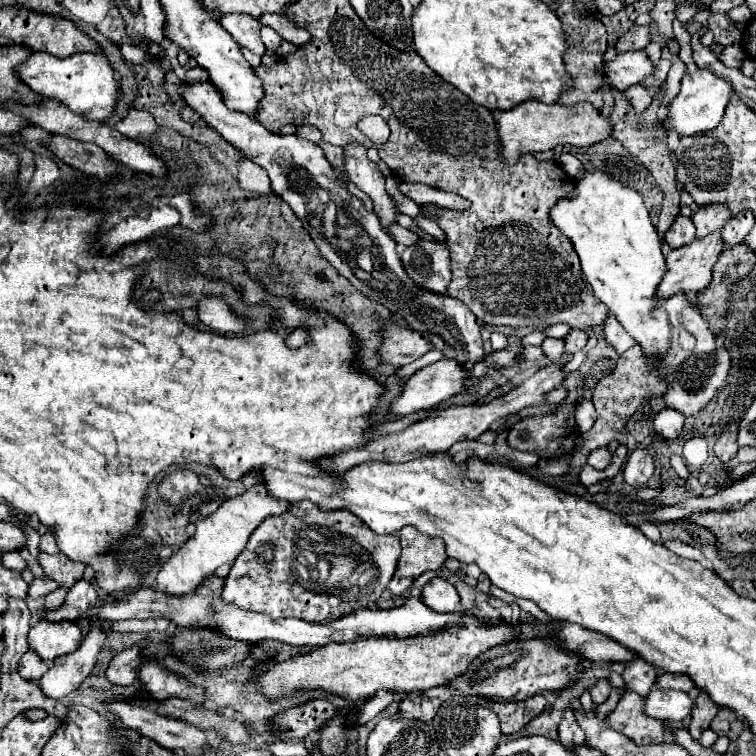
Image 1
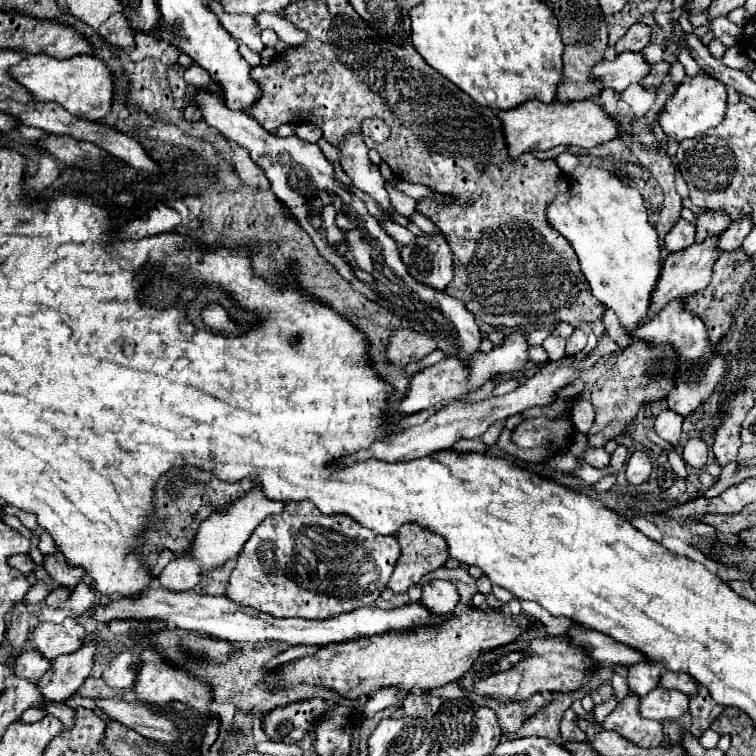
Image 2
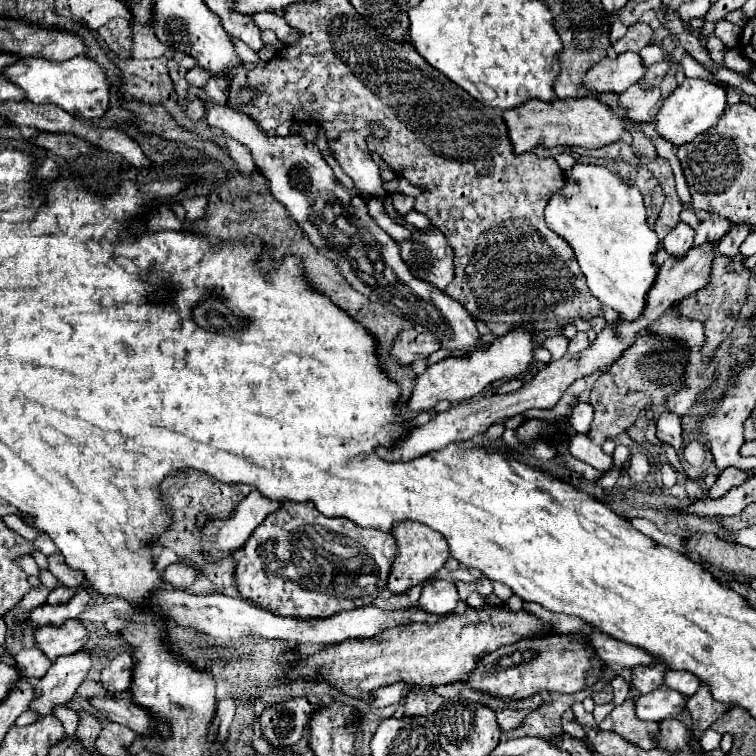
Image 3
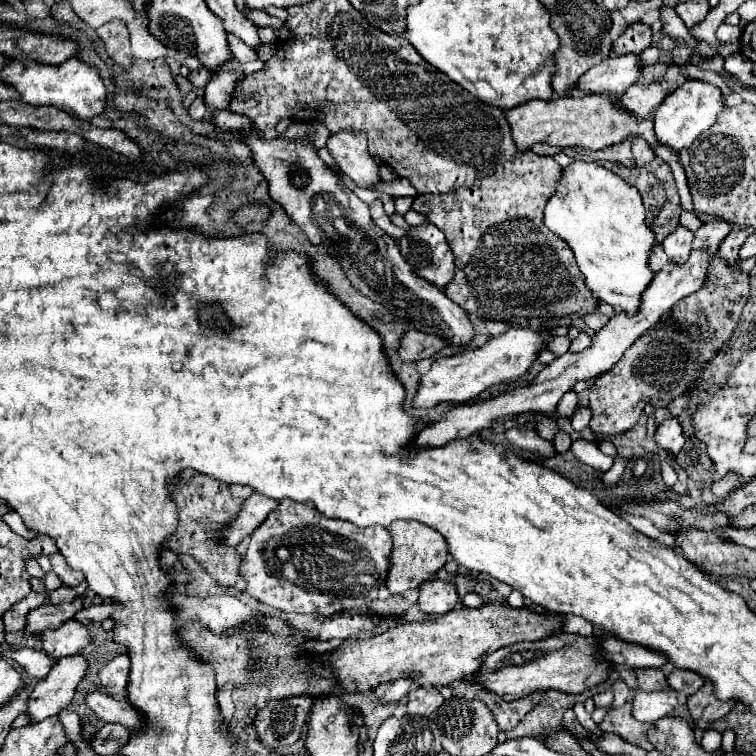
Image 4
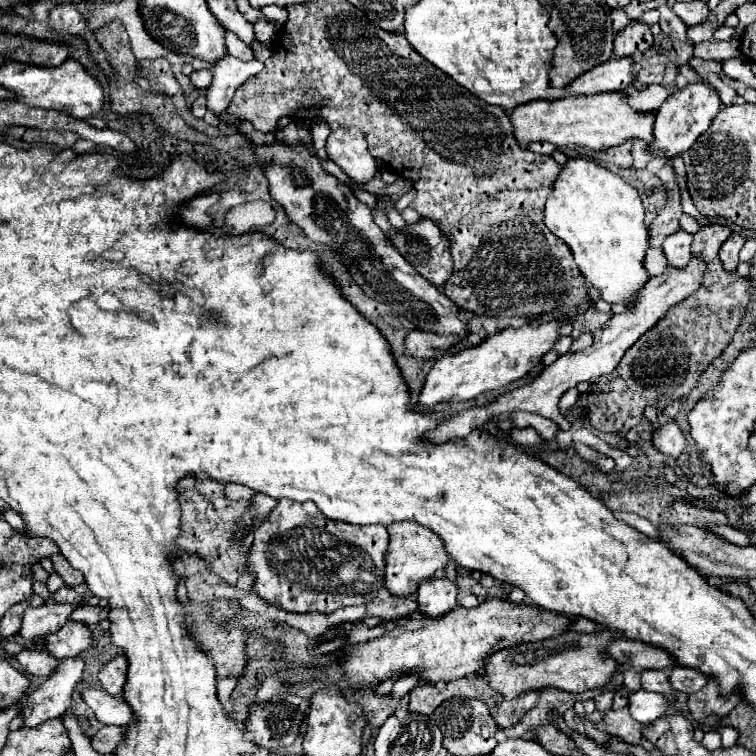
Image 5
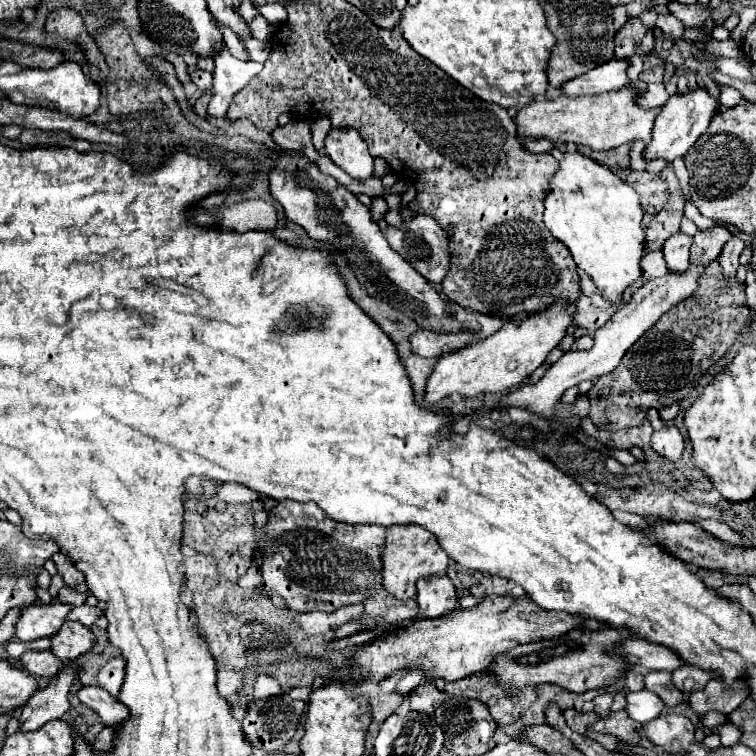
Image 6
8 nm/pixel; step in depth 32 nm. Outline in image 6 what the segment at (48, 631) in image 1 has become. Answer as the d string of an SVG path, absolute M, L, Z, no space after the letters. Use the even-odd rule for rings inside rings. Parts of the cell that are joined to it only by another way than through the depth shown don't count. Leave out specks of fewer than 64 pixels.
M66 622L52 636L52 652L60 660L76 660L94 646L96 638L92 630L80 622Z

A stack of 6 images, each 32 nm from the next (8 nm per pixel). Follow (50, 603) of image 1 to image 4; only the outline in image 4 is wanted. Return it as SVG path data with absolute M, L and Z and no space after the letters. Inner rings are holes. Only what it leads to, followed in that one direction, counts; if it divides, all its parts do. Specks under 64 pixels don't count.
M62 586L62 588L54 590L54 592L50 592L50 602L52 602L52 604L72 602L72 600L76 600L76 598L78 598L78 592L76 592L74 588L70 588L70 586Z

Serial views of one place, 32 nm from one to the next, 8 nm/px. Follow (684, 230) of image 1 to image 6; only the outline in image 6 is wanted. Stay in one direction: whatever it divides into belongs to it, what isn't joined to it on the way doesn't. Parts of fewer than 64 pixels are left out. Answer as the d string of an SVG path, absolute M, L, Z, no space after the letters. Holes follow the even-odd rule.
M678 232L674 236L670 236L664 242L664 260L666 260L666 268L670 272L686 272L690 262L688 262L688 254L690 254L690 244L692 238Z

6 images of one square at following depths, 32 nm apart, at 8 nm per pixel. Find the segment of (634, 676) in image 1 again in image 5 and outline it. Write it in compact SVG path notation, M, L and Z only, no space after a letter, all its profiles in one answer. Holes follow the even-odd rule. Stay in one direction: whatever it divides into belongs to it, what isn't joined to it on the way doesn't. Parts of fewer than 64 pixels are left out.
M646 670L642 672L642 688L648 692L658 692L670 698L670 702L678 700L678 692L668 682L668 674L664 670Z

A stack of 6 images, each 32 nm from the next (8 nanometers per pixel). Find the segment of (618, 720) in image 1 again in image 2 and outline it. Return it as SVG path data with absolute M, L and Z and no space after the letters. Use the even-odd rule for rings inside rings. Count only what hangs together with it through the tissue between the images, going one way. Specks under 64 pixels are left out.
M630 694L626 696L614 712L606 716L602 722L602 728L614 730L626 740L642 746L642 748L652 748L660 746L664 736L662 736L662 724L656 720L646 720L638 716L638 696Z

